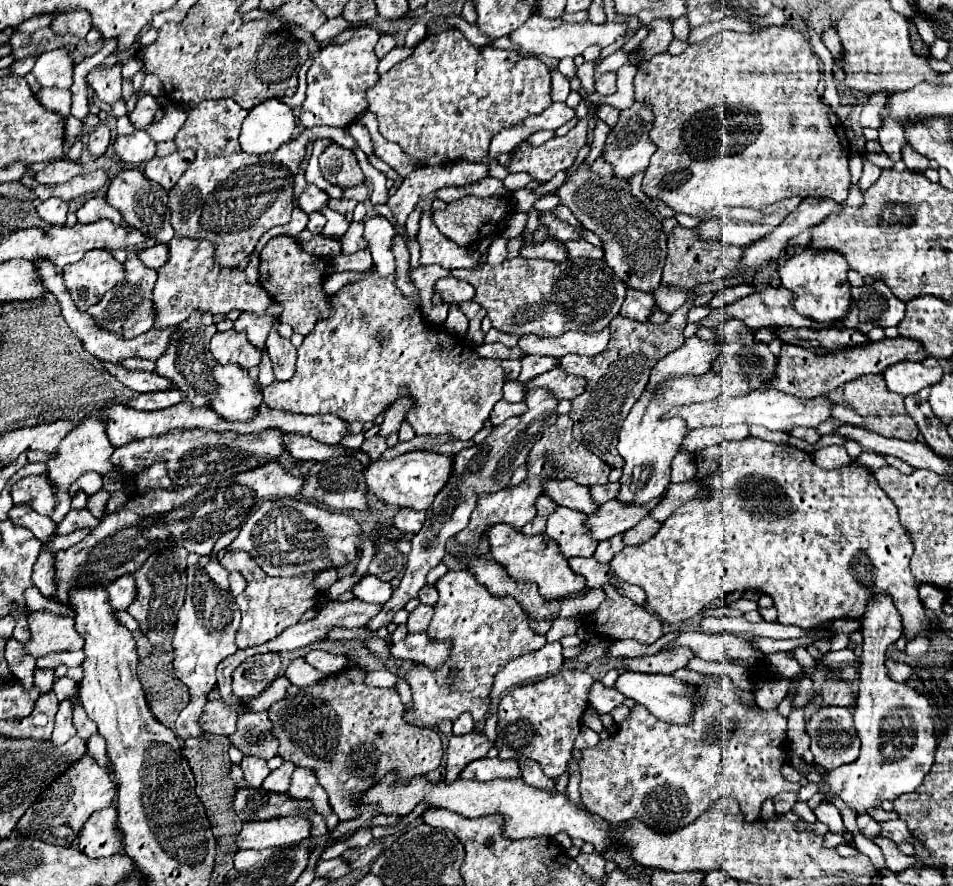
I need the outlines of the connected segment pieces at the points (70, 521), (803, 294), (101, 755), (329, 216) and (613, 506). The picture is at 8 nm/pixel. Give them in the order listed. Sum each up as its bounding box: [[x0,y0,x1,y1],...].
[[56,510,100,536],[780,248,852,324],[86,732,116,784],[320,207,350,238],[588,496,664,540]]

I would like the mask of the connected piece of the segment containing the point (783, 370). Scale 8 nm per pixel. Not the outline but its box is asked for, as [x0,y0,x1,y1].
[768,338,928,398]

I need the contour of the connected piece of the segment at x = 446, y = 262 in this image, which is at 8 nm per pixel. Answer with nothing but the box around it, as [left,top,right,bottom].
[418,210,495,270]

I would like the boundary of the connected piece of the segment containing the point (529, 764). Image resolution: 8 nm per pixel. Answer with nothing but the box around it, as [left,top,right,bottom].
[518,760,554,788]

